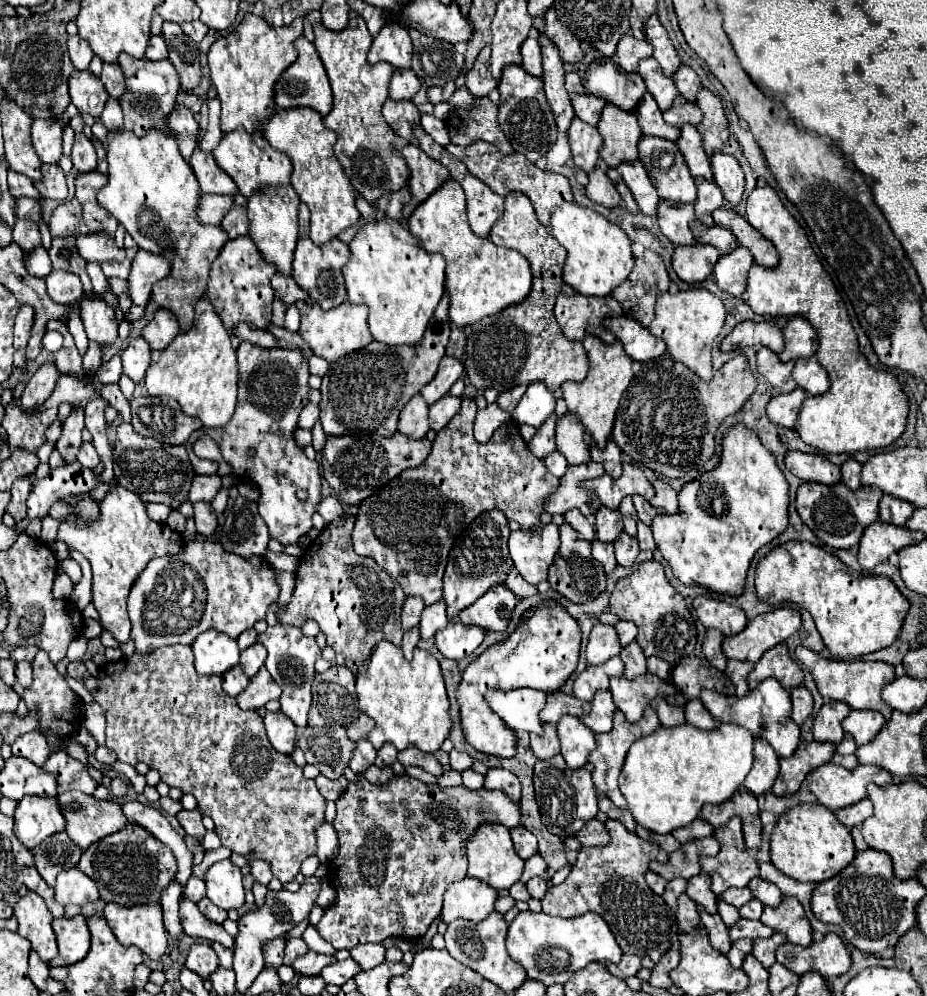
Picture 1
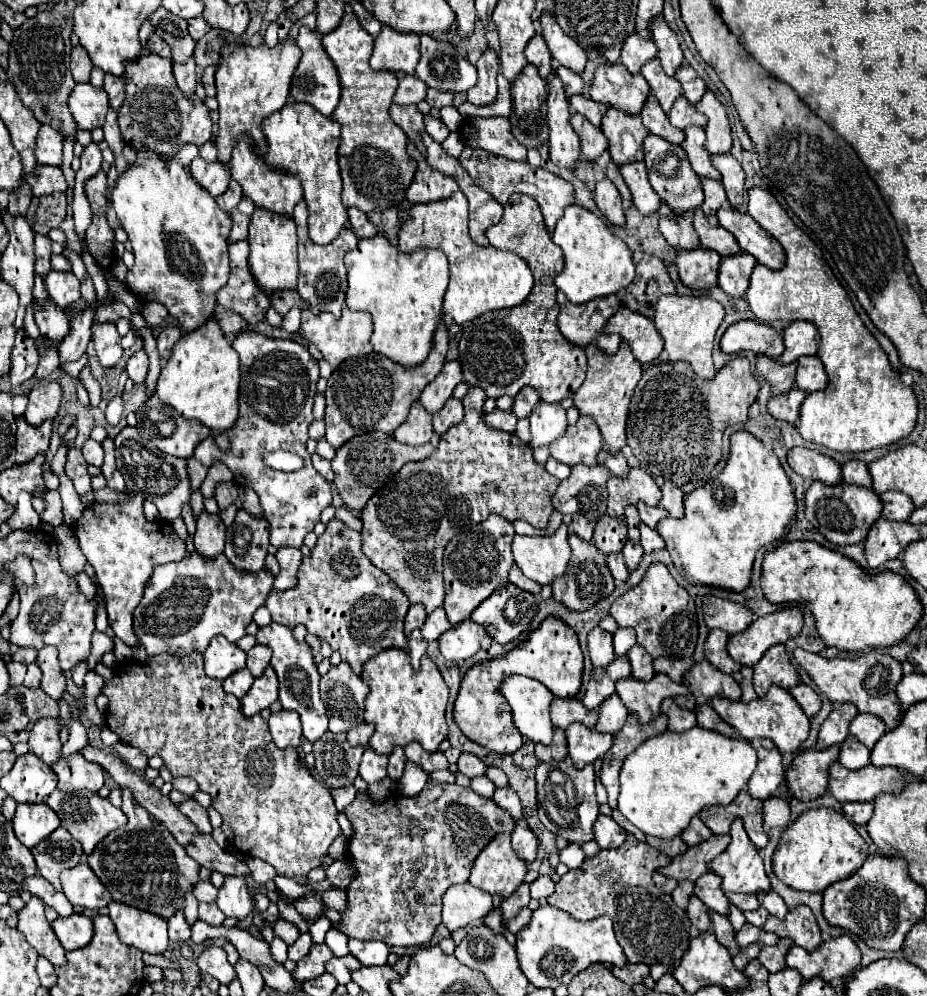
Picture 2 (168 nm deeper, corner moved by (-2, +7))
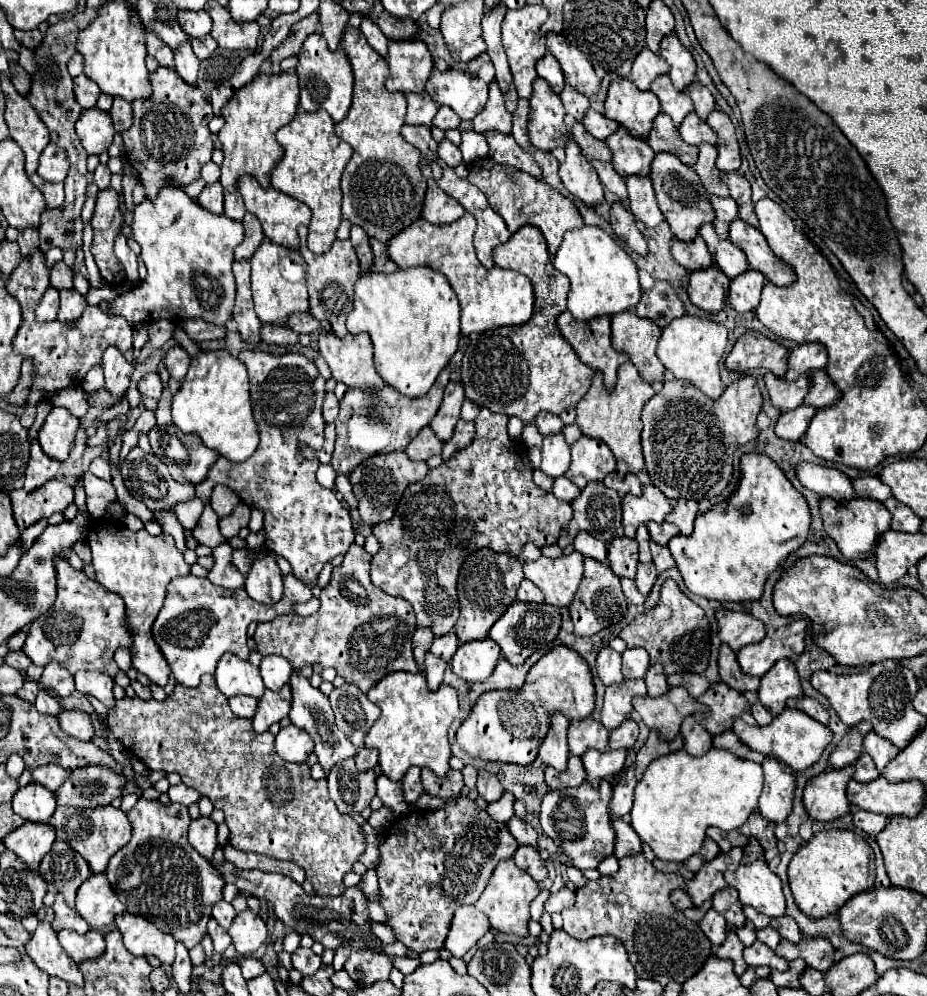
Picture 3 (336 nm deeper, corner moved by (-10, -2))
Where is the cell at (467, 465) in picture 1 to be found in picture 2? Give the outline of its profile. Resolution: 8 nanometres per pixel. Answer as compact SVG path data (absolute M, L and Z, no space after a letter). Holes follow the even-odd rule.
M468 388L462 404L464 420L440 438L432 458L404 464L392 482L368 500L360 516L364 522L362 552L400 586L410 604L422 604L428 614L444 602L442 556L458 528L480 524L490 514L498 514L508 522L526 520L534 528L546 528L554 512L552 496L560 484L554 476L544 472L544 466L532 460L532 448L518 436L486 426L484 400L474 400L474 388ZM422 474L438 476L438 492L432 490L434 484L426 482ZM426 490L430 492L426 494ZM426 500L436 500L446 508L426 506ZM448 502L452 502L454 508L448 508Z

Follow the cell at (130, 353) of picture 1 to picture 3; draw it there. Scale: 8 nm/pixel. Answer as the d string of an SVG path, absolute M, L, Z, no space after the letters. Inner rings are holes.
M148 373L148 375L144 375L144 377L140 379L140 383L138 383L138 391L140 391L142 395L148 395L148 397L158 399L160 393L162 393L162 379L158 377L158 373Z

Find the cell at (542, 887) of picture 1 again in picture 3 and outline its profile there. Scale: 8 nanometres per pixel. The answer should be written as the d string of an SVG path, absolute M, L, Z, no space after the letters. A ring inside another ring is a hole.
M564 887L564 889L556 891L556 893L552 893L548 897L548 901L544 903L544 907L546 907L546 913L554 913L554 911L562 911L562 909L572 907L574 901L576 901L574 899L574 891L570 891L568 887Z

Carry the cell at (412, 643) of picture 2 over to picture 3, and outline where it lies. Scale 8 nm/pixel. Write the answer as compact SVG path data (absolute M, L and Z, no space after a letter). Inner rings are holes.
M426 653L424 671L426 671L428 689L432 689L432 691L436 691L436 689L438 689L438 685L442 683L444 669L446 669L446 661L440 661L440 657L436 657L434 653Z

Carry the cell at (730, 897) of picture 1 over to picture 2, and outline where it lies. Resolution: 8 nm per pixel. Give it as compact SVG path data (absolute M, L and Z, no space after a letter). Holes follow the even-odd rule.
M728 892L726 896L728 896L730 904L734 904L736 908L740 908L742 912L746 912L746 910L756 910L756 908L760 908L760 904L758 904L756 896L740 896L740 894L732 894L732 892Z

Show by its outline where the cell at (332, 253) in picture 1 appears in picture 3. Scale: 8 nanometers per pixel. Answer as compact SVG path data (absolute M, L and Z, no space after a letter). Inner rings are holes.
M300 225L298 229L300 235L300 253L308 263L308 295L310 295L310 313L316 319L324 319L332 325L332 331L338 337L344 337L348 333L346 329L346 317L352 311L352 297L354 297L354 283L358 279L360 273L360 261L358 261L358 253L352 245L352 241L340 241L336 239L332 249L326 251L324 255L316 255L308 249L306 245L306 237L308 237L308 227Z

